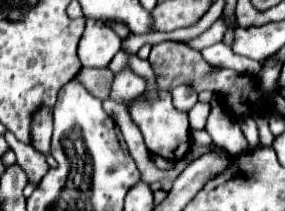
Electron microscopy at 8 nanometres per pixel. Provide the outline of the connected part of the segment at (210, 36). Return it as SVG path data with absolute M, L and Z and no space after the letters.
M219 19L205 31L205 33L201 33L199 37L195 37L195 39L191 39L191 41L187 41L193 49L205 49L205 47L209 47L209 45L213 45L213 43L219 43L223 39L223 27L219 25Z

